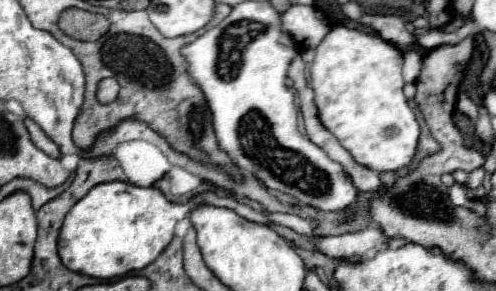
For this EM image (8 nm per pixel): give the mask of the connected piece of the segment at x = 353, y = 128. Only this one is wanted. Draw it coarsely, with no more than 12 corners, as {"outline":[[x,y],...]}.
{"outline":[[338,24],[310,86],[358,164],[410,164],[420,126],[402,52]]}

